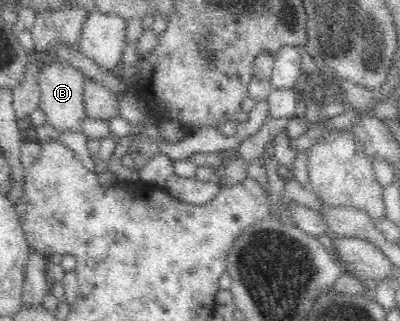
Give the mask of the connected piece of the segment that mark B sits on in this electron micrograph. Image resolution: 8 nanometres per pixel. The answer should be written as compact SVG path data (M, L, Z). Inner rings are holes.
M50 59L49 62L43 63L37 79L40 87L38 106L46 113L47 123L55 128L57 134L66 129L81 131L81 120L86 118L83 107L83 92L86 78L82 71L70 66L66 61Z

